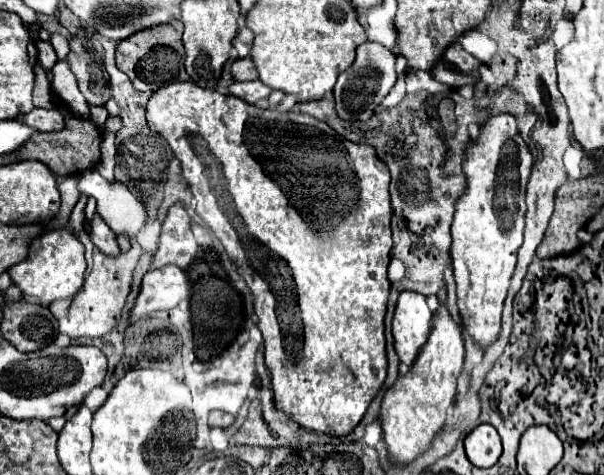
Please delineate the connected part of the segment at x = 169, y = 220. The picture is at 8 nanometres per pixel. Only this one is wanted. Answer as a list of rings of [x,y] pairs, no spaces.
[[[175,203],[163,221],[159,251],[153,257],[153,265],[163,267],[173,263],[177,267],[187,267],[195,255],[197,241],[191,233],[191,217],[183,203]]]

